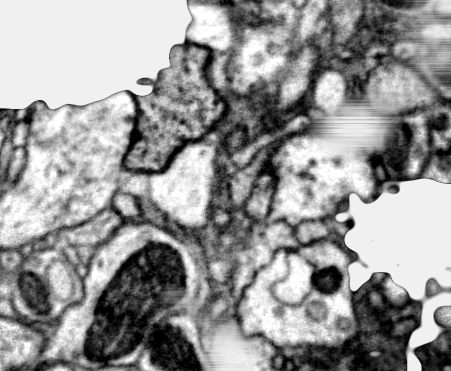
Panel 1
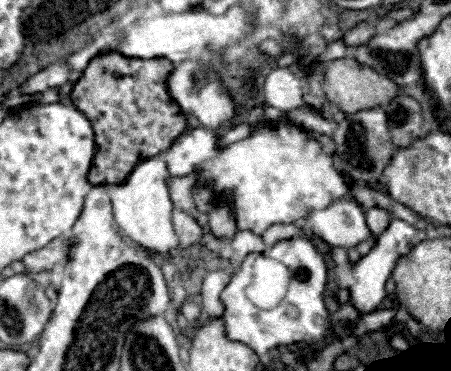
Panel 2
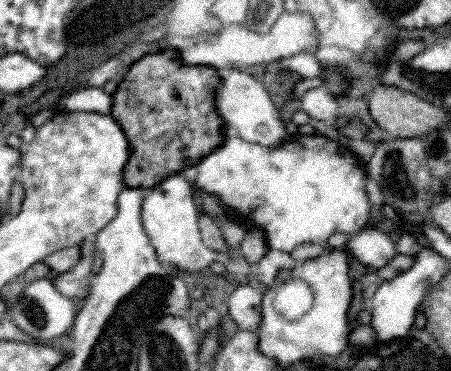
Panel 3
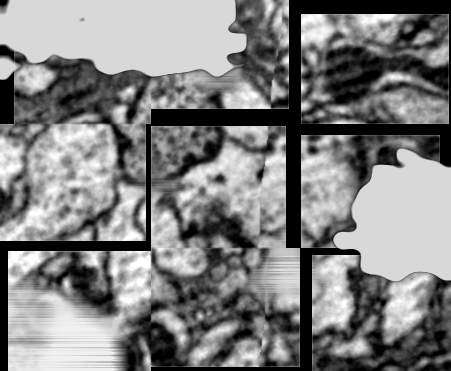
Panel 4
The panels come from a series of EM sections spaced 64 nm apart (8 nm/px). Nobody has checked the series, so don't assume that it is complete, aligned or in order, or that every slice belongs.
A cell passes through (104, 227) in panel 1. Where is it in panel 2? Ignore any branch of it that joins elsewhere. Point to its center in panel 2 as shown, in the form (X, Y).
(55, 253)

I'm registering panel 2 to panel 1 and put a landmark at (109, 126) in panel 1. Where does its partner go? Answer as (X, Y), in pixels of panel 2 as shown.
(67, 147)

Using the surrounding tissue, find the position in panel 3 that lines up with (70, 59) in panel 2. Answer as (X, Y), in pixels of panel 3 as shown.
(111, 64)

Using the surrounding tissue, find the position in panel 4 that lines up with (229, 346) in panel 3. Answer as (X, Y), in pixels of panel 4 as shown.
(228, 347)

